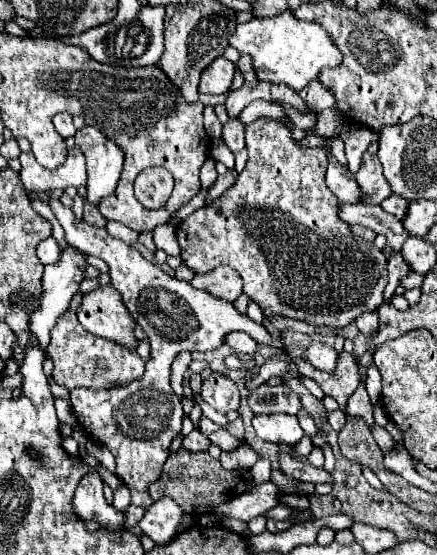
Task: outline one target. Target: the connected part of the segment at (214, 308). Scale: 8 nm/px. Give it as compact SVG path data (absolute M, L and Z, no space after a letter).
M48 198L48 206L62 224L68 244L76 246L80 252L102 258L110 266L112 286L120 292L128 312L152 340L150 360L146 362L146 372L140 380L108 390L76 388L70 392L70 402L74 402L78 424L86 436L104 444L114 454L116 476L122 480L122 484L136 490L148 490L148 484L160 478L162 466L170 454L170 442L182 430L182 404L170 388L170 366L176 356L184 350L214 350L222 346L224 336L234 330L246 332L256 342L274 344L278 348L284 344L282 340L272 338L262 324L238 314L232 302L218 300L204 290L192 288L188 282L168 276L156 264L144 260L132 246L108 236L104 228L96 228L86 220L78 220L72 208L62 206L60 198Z

